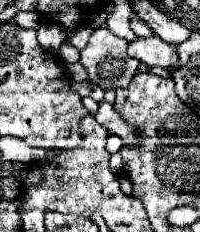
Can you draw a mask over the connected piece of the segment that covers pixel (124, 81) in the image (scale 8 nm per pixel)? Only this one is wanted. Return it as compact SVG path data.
M105 27L95 29L87 47L81 51L81 65L87 69L89 81L103 91L125 89L141 65L127 55L127 45L125 39Z

